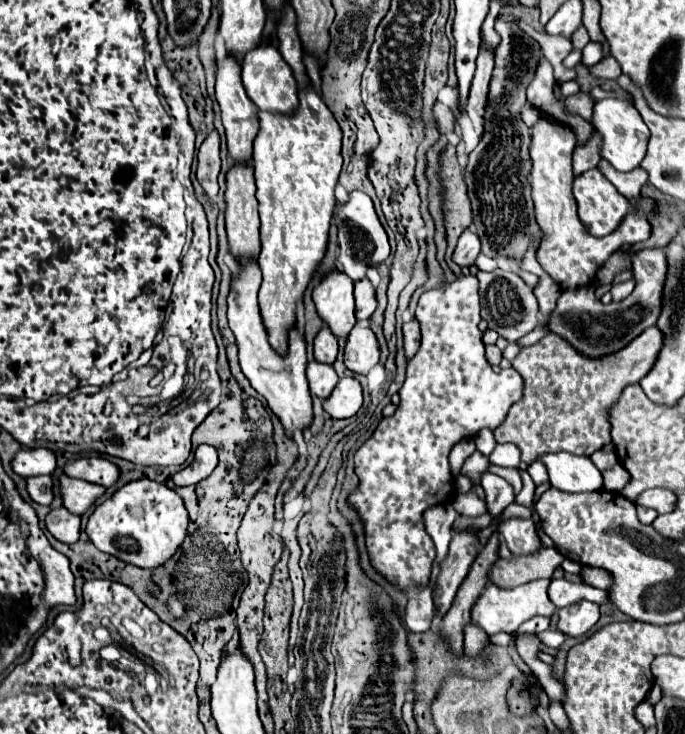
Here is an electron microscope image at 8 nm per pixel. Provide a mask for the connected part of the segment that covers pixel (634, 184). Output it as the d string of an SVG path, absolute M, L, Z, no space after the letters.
M601 159L597 167L607 176L607 180L613 186L617 186L617 190L621 194L627 194L631 198L639 196L641 188L647 184L647 172L643 168L635 168L635 170L627 172L627 174L621 174L615 168L611 168L611 164L605 159Z

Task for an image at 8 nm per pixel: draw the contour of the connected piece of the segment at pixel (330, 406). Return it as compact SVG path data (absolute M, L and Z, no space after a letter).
M341 378L335 386L333 394L327 398L325 412L331 418L349 418L357 414L357 410L363 404L363 388L357 378Z

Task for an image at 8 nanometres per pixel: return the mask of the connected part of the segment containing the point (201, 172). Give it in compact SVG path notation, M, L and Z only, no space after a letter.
M213 130L205 142L201 144L199 152L197 152L197 180L203 186L205 194L215 200L219 186L217 186L217 176L219 176L219 168L221 168L221 160L219 160L219 134L217 130Z

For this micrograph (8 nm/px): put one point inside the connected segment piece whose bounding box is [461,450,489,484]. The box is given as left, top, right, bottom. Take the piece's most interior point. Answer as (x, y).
(474, 465)

